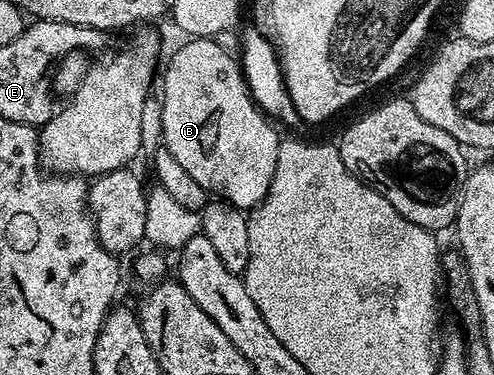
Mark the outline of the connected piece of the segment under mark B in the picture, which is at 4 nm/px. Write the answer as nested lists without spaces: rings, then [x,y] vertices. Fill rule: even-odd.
[[[191,37],[183,42],[187,43],[172,53],[167,72],[161,75],[163,112],[159,119],[163,122],[162,146],[173,153],[177,165],[181,165],[181,169],[185,169],[185,173],[189,173],[189,177],[212,196],[240,209],[254,209],[269,193],[269,185],[273,185],[281,135],[275,132],[276,124],[251,100],[240,60],[230,50],[211,37]]]

